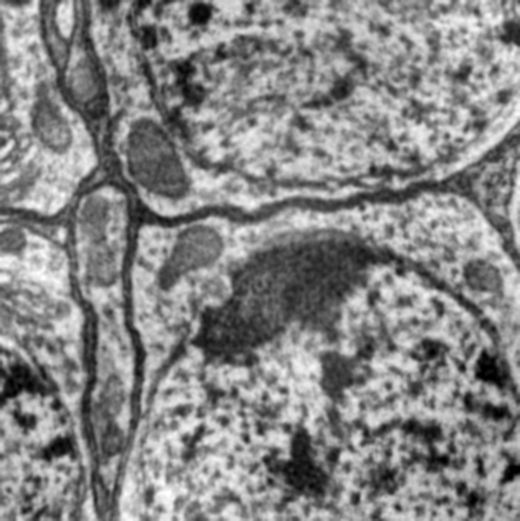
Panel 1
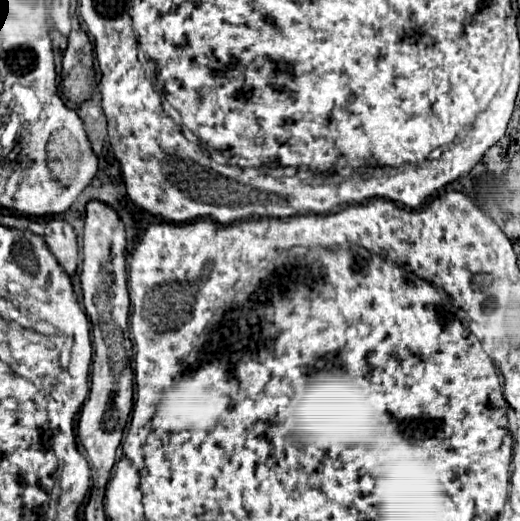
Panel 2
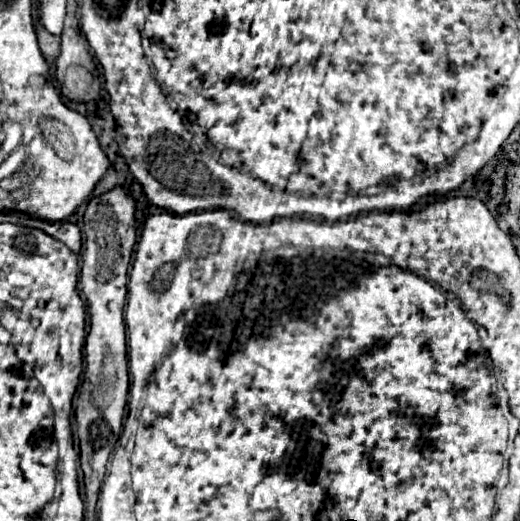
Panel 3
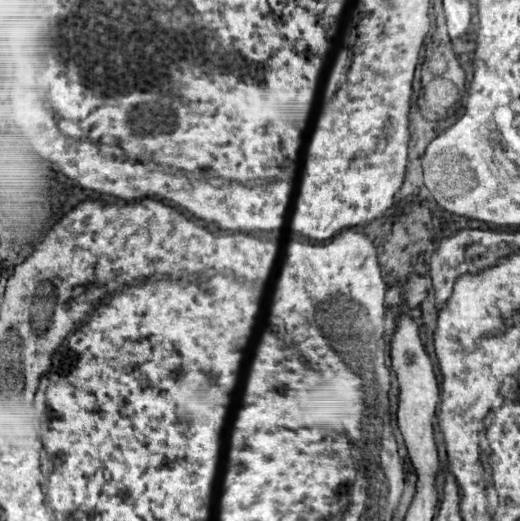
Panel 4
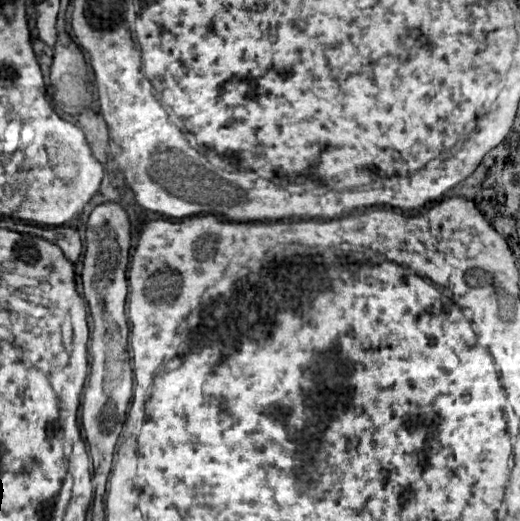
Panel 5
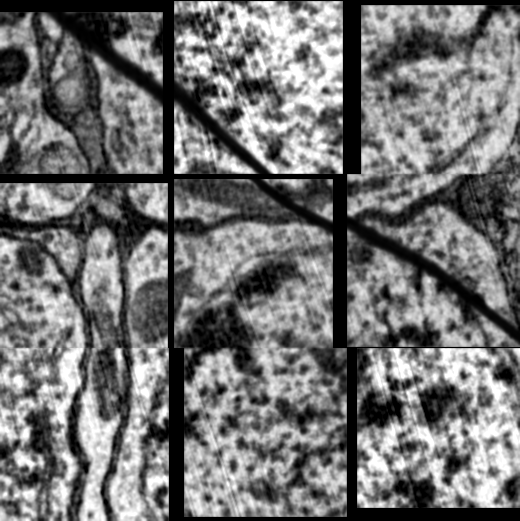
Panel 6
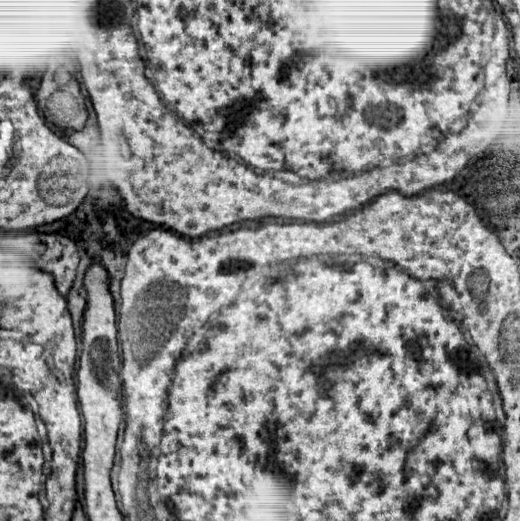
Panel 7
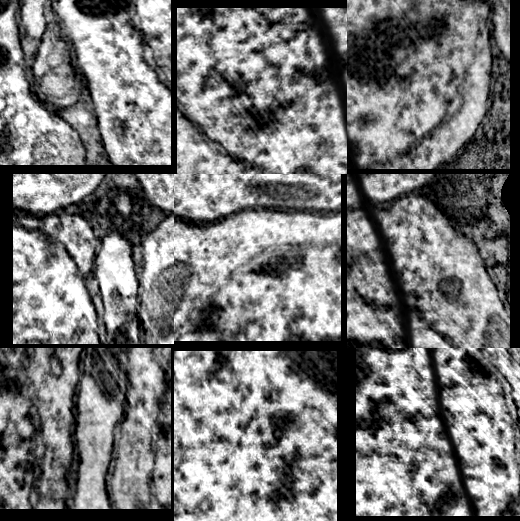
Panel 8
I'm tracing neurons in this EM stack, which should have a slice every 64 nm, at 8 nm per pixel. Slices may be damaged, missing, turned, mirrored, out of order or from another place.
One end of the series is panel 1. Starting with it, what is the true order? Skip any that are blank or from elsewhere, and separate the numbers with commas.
1, 3, 5, 2, 6, 8, 7, 4

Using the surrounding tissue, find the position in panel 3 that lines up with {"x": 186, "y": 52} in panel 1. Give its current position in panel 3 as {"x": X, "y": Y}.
{"x": 205, "y": 64}

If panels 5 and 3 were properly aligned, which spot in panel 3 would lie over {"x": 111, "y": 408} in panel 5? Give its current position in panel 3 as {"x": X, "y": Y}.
{"x": 104, "y": 416}

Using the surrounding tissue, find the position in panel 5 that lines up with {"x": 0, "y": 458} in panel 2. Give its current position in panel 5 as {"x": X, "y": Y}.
{"x": 4, "y": 456}

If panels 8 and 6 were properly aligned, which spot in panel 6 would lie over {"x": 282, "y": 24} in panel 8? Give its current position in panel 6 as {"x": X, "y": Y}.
{"x": 227, "y": 33}

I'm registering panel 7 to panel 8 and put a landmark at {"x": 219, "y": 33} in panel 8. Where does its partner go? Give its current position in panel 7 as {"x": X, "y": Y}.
{"x": 201, "y": 32}

